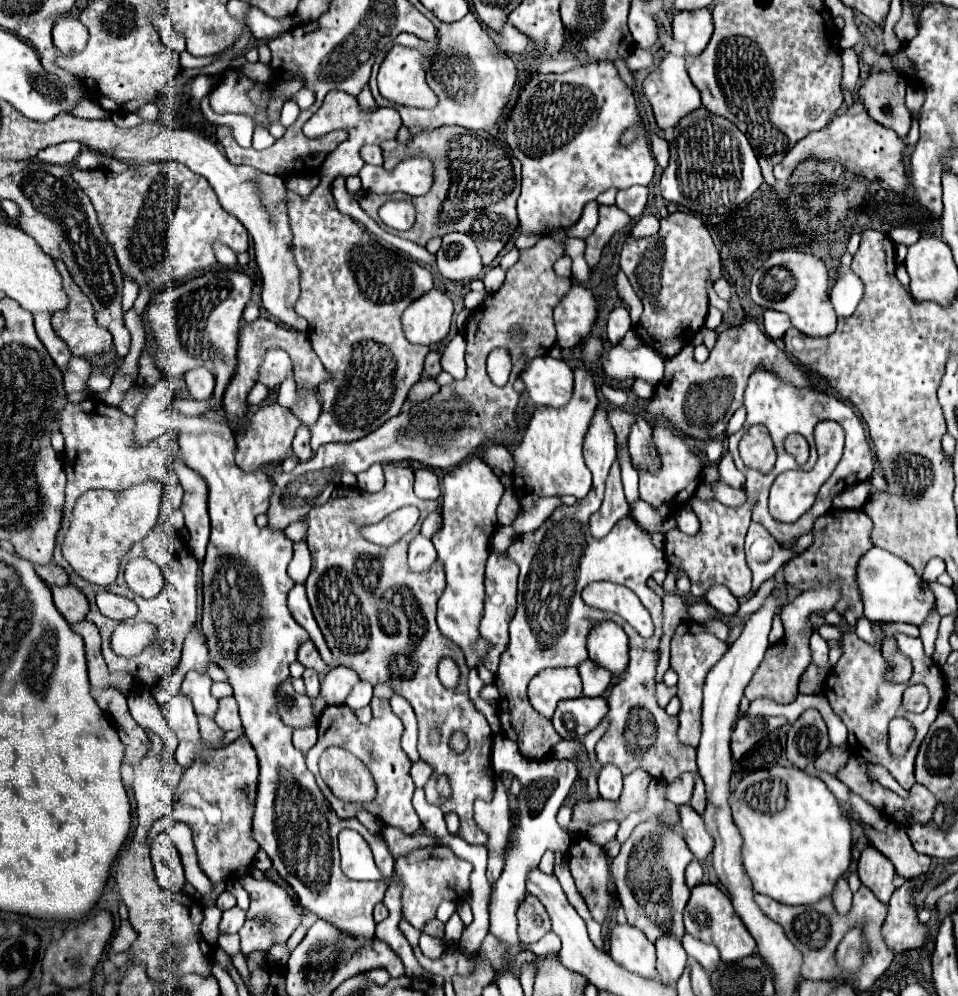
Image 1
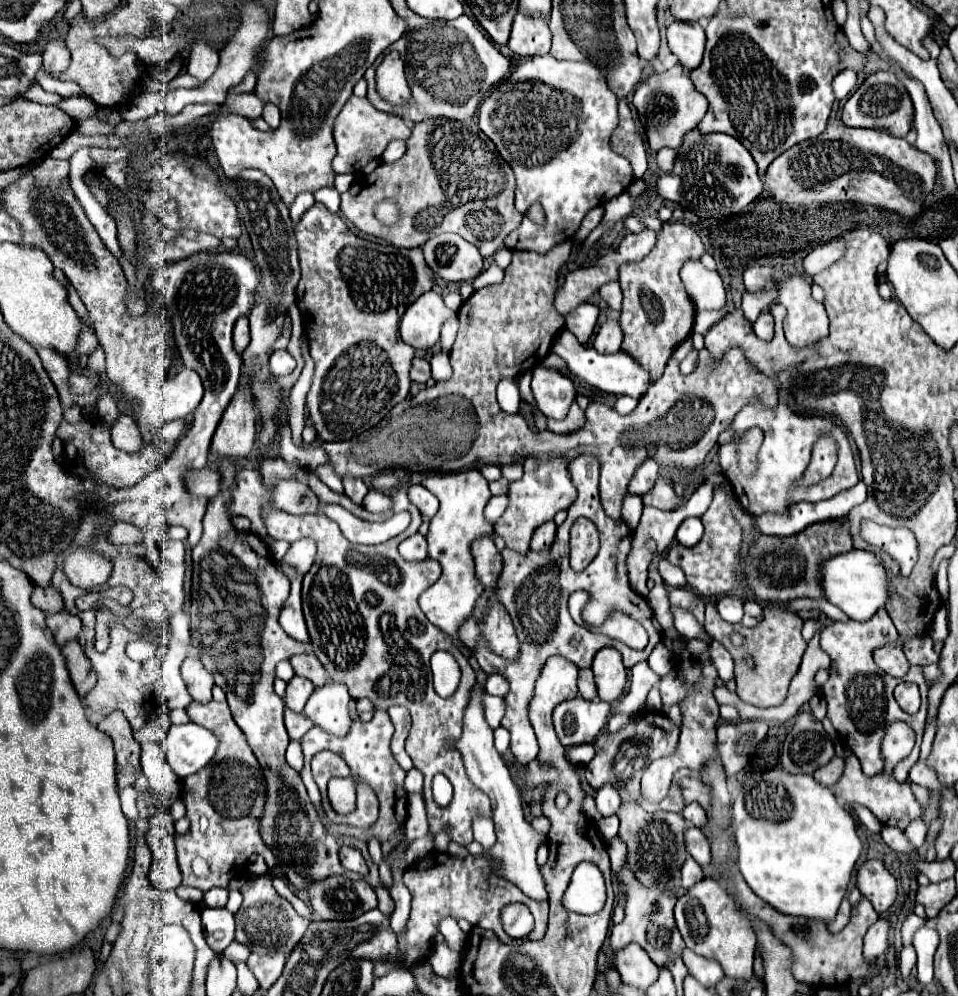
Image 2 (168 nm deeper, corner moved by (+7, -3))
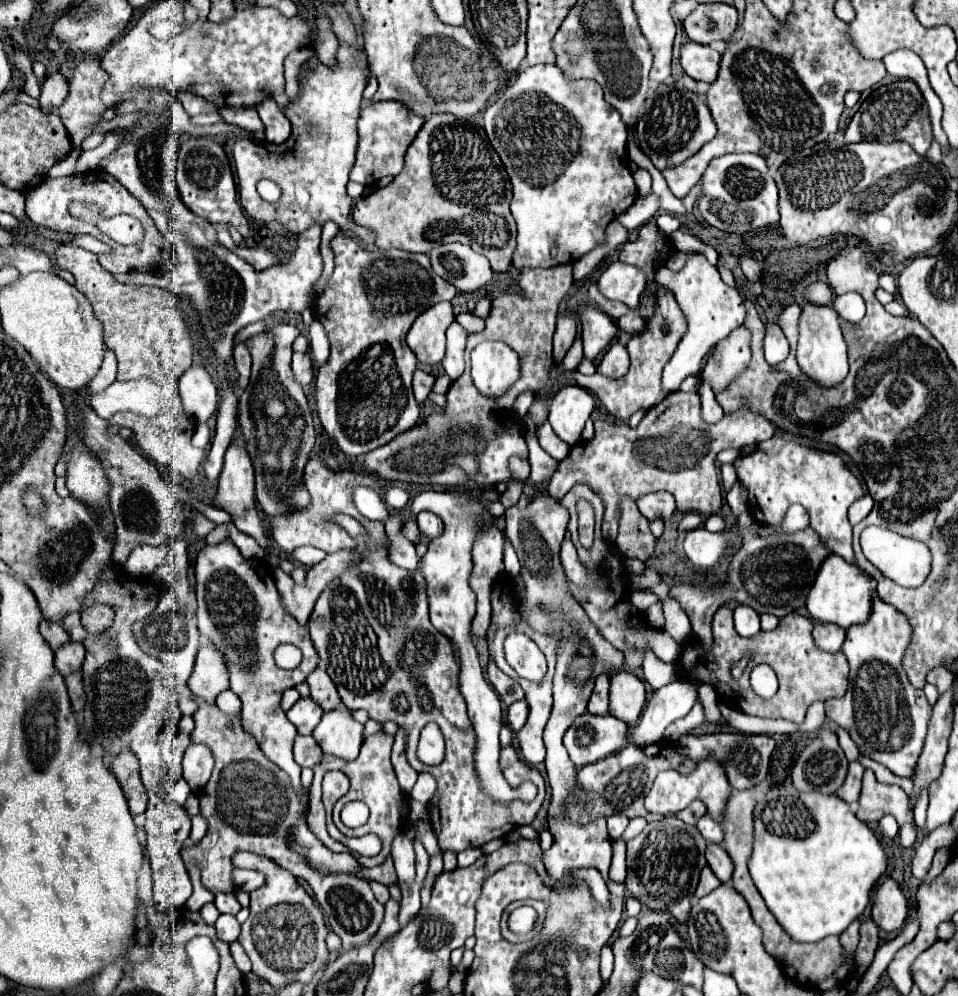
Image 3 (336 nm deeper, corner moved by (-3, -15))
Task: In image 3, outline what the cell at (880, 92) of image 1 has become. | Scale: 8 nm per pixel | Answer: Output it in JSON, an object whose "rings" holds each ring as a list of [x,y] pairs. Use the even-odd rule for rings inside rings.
{"rings":[[[895,81],[891,85],[881,85],[875,89],[859,107],[859,111],[853,115],[847,131],[845,131],[847,143],[861,143],[861,141],[879,141],[879,143],[895,143],[905,141],[909,143],[919,155],[925,155],[933,141],[931,121],[927,103],[919,91],[919,87],[909,81]]]}

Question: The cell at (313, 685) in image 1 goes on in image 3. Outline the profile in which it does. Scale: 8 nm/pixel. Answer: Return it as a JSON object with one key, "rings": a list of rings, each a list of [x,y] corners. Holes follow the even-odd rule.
{"rings":[[[301,697],[287,711],[287,717],[293,721],[299,735],[311,735],[313,729],[317,727],[317,723],[321,721],[321,715],[323,715],[321,707],[317,707],[317,703],[313,703],[309,697]]]}

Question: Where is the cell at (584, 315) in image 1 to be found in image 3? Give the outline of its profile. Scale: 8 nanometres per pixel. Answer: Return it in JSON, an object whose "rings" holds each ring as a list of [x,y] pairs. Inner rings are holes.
{"rings":[[[581,305],[577,315],[579,315],[581,327],[583,327],[581,337],[583,337],[585,357],[593,361],[599,353],[603,353],[607,349],[607,345],[615,339],[619,329],[617,329],[615,321],[595,305]]]}

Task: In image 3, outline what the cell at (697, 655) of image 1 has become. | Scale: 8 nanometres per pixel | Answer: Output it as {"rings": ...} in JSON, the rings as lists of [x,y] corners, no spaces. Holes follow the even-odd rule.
{"rings":[[[703,759],[701,763],[697,763],[697,769],[687,777],[679,775],[677,771],[663,771],[661,775],[657,775],[651,791],[645,797],[645,809],[653,813],[661,813],[661,815],[675,815],[683,811],[685,807],[689,807],[695,799],[699,799],[705,803],[709,815],[713,815],[713,819],[721,823],[723,821],[721,813],[725,811],[725,803],[729,795],[731,795],[731,787],[723,767],[719,763],[713,763],[713,759]]]}

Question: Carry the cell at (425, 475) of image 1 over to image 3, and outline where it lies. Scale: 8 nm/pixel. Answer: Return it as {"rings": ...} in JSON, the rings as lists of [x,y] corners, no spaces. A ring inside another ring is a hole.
{"rings":[[[423,511],[417,515],[417,527],[419,527],[421,535],[425,535],[429,539],[439,537],[443,533],[443,521],[435,513],[429,513],[429,511]]]}

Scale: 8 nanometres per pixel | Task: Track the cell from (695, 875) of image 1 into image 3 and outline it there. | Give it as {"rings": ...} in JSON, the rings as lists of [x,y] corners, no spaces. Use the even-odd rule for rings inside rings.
{"rings":[[[703,867],[701,871],[701,879],[699,879],[699,885],[697,885],[697,891],[695,891],[695,897],[705,897],[707,893],[711,893],[713,889],[717,889],[721,885],[721,881],[715,877],[715,873],[709,869],[709,867]]]}

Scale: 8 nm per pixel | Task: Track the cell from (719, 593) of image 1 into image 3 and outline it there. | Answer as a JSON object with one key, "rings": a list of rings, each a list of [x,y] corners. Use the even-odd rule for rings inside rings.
{"rings":[[[739,605],[735,609],[735,629],[741,637],[755,637],[761,631],[757,611],[747,605]]]}

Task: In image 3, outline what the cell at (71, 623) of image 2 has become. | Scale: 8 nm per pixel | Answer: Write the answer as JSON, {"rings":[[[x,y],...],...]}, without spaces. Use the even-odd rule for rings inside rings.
{"rings":[[[67,643],[65,647],[59,647],[55,651],[55,667],[63,677],[79,671],[83,659],[85,659],[85,649],[79,643]]]}

